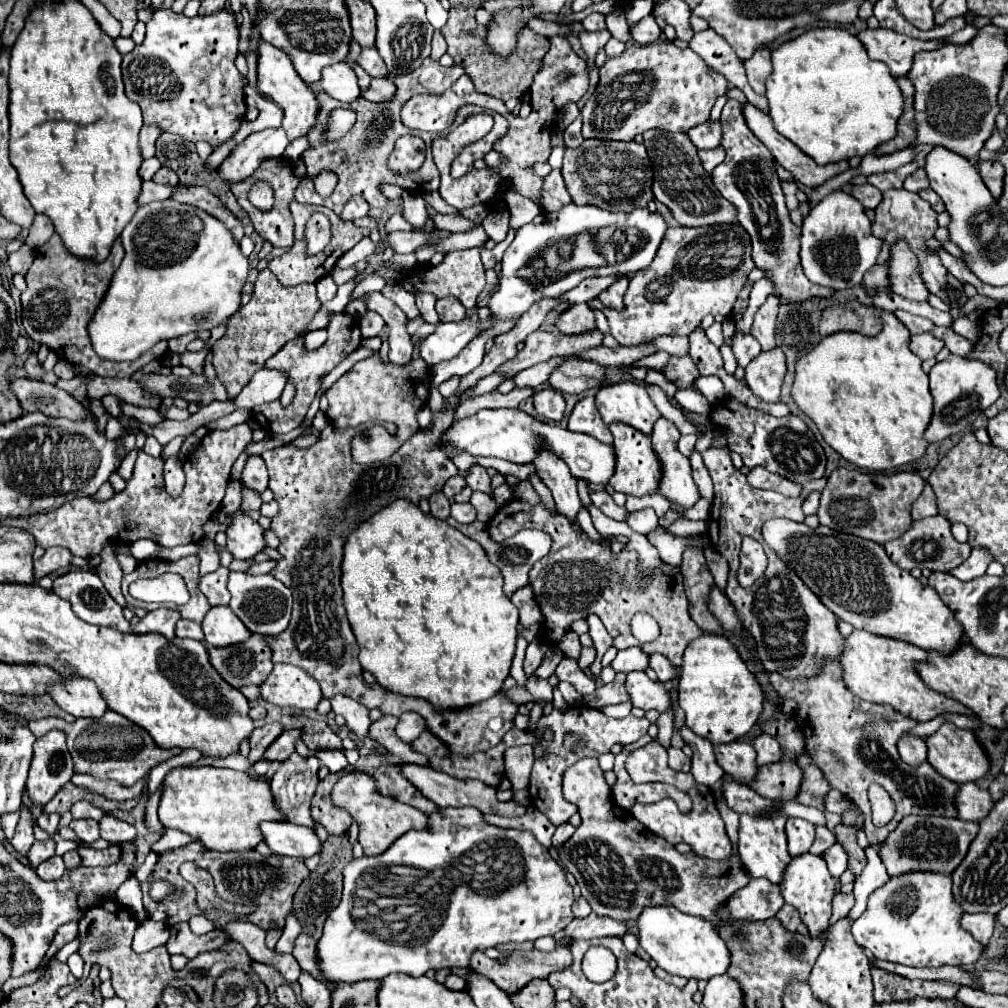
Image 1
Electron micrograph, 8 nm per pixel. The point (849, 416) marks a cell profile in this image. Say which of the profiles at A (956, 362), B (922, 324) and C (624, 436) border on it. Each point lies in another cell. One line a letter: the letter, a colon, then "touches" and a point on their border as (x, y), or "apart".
A: touches (932, 410)
B: touches (902, 323)
C: apart

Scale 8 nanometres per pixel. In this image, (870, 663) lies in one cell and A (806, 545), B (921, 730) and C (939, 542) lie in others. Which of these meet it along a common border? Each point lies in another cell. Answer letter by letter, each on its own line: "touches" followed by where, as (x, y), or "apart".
A: touches (891, 637)
B: touches (930, 719)
C: apart

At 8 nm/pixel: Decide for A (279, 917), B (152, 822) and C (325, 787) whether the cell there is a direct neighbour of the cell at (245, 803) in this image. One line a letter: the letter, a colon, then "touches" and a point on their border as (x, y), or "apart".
A: touches (223, 851)
B: touches (157, 809)
C: apart

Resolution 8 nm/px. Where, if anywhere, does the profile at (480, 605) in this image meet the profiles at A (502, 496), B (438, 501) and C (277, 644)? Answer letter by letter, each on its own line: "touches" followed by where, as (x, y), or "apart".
A: apart
B: touches (437, 517)
C: touches (340, 573)

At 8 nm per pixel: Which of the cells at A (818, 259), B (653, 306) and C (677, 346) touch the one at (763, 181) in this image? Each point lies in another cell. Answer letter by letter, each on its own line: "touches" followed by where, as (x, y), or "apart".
A: touches (803, 268)
B: touches (750, 241)
C: apart

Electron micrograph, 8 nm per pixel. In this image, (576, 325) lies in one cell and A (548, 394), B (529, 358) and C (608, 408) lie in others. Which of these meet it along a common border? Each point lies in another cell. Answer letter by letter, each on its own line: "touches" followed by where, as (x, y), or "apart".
A: apart
B: touches (576, 333)
C: apart

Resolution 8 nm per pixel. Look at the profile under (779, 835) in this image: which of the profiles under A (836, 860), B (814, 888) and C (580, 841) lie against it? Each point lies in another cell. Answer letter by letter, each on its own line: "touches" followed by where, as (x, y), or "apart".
A: apart
B: touches (784, 870)
C: touches (743, 866)

